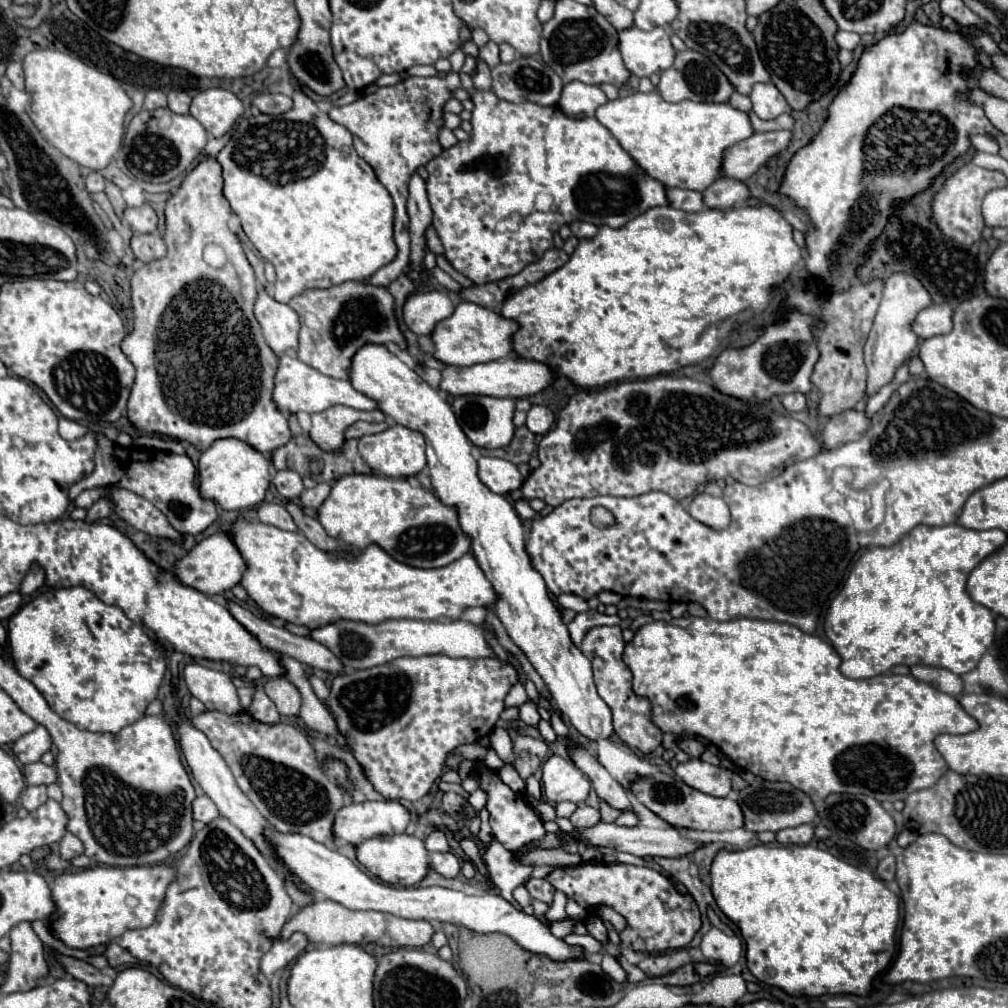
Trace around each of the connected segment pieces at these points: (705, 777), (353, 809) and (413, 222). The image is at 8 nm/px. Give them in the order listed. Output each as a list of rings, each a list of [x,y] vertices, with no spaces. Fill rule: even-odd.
[[[690,759],[686,763],[680,763],[676,767],[676,773],[686,785],[712,797],[726,797],[732,789],[726,773],[720,767],[704,763],[702,759]]]
[[[368,801],[344,805],[334,817],[334,837],[352,845],[378,835],[404,833],[410,811],[400,801]]]
[[[414,173],[408,183],[408,215],[410,215],[410,233],[412,233],[412,251],[410,251],[410,263],[414,271],[422,271],[422,257],[424,257],[424,229],[432,221],[432,209],[426,197],[426,185],[424,179]]]

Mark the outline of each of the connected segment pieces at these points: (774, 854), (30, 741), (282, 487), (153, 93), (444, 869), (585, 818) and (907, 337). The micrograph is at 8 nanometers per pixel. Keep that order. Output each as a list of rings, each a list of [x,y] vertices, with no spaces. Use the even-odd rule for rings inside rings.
[[[770,843],[770,845],[756,845],[744,851],[736,851],[736,853],[728,853],[728,851],[720,851],[712,863],[710,869],[710,877],[712,877],[712,893],[714,899],[718,903],[718,907],[724,911],[726,917],[730,917],[738,927],[740,933],[746,941],[746,959],[748,959],[748,969],[752,971],[752,975],[772,987],[780,987],[782,991],[786,991],[788,995],[794,997],[820,997],[820,995],[868,995],[872,993],[872,981],[876,975],[884,973],[886,967],[890,965],[894,951],[896,951],[896,925],[898,925],[898,917],[900,917],[900,907],[898,907],[898,895],[892,893],[882,879],[874,877],[868,869],[862,869],[855,865],[847,863],[844,859],[830,855],[828,851],[822,851],[814,845],[778,845],[778,843]]]
[[[38,725],[34,731],[30,731],[28,735],[20,737],[18,741],[14,741],[12,745],[12,751],[14,751],[14,757],[20,761],[20,763],[34,763],[34,761],[40,761],[40,757],[50,751],[52,747],[52,737],[50,733],[46,731],[44,725]]]
[[[288,469],[288,471],[278,471],[278,473],[274,475],[272,483],[274,483],[276,491],[278,491],[284,499],[296,499],[296,497],[302,493],[302,489],[304,489],[302,477],[300,477],[296,471],[290,471],[290,469]]]
[[[150,89],[146,93],[146,101],[144,101],[144,107],[146,109],[156,109],[156,107],[164,107],[166,105],[166,95],[158,89]]]
[[[446,851],[446,853],[430,853],[428,855],[430,867],[434,871],[438,871],[444,877],[458,877],[460,875],[460,861],[454,853]]]
[[[582,803],[582,805],[574,811],[574,815],[570,817],[570,821],[572,821],[574,827],[590,829],[590,827],[594,827],[594,825],[600,821],[600,813],[598,813],[598,809],[588,807],[588,805]]]
[[[896,273],[896,275],[890,275],[890,279],[884,283],[882,301],[880,301],[880,307],[878,307],[878,313],[874,319],[874,327],[864,345],[864,363],[868,369],[868,379],[866,379],[868,397],[878,393],[880,387],[892,383],[896,369],[900,365],[904,365],[906,359],[910,359],[912,351],[918,345],[916,335],[912,335],[912,331],[910,331],[910,323],[918,315],[918,311],[922,311],[928,305],[932,305],[932,301],[928,299],[928,291],[924,291],[924,287],[920,287],[920,281],[914,275]]]

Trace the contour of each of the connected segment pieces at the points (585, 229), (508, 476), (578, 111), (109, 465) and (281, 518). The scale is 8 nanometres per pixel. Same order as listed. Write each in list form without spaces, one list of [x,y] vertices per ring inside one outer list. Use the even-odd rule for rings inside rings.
[[[574,221],[574,223],[570,223],[570,229],[572,229],[572,233],[574,233],[578,239],[590,239],[590,237],[596,235],[596,231],[598,231],[596,225],[586,223],[586,221]]]
[[[480,457],[478,459],[478,477],[494,493],[506,495],[522,485],[524,477],[514,463],[498,457]]]
[[[570,81],[564,85],[558,107],[570,115],[570,117],[578,117],[578,115],[586,115],[592,117],[594,111],[604,105],[608,99],[602,93],[602,89],[598,85],[586,85],[580,81]]]
[[[96,433],[96,469],[92,475],[76,481],[68,497],[74,501],[82,491],[94,487],[124,487],[144,499],[148,499],[158,511],[162,511],[168,523],[178,533],[198,535],[202,533],[214,519],[216,519],[216,505],[210,499],[204,499],[196,485],[196,467],[188,455],[176,455],[170,451],[160,449],[134,449],[134,447],[120,447],[118,443],[110,441],[104,433]]]
[[[262,503],[258,507],[258,519],[262,523],[274,525],[284,531],[298,531],[294,519],[290,517],[290,513],[286,511],[286,507],[282,503]]]

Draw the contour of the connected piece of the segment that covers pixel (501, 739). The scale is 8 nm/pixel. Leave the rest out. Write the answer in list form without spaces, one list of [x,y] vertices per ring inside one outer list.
[[[496,727],[490,733],[490,741],[492,741],[492,747],[494,747],[494,751],[498,753],[500,759],[510,759],[510,755],[512,755],[512,739],[510,739],[508,729]]]

